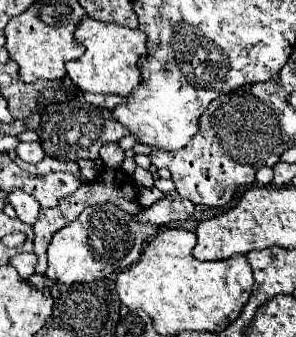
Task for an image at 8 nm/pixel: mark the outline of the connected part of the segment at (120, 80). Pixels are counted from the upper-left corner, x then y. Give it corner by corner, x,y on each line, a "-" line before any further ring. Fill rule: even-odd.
85,16
75,28
75,40
87,50
81,58
67,62
67,74
81,88
81,92
129,96
133,88
141,84
141,70
137,68
139,56
145,54
145,34
141,30
97,22
95,18

